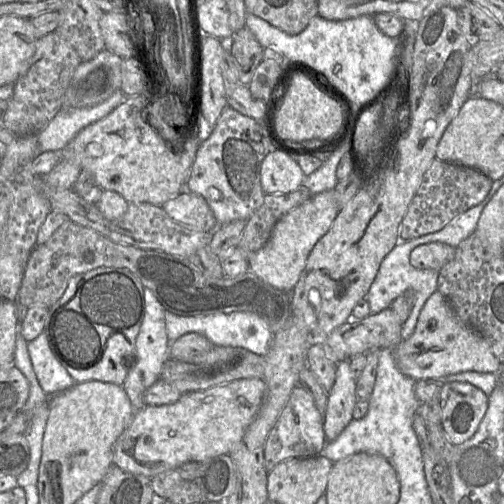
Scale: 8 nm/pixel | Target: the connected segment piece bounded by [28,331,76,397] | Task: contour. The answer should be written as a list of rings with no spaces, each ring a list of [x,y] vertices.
[[[45,331],[28,342],[28,353],[38,382],[49,397],[76,384],[51,350]]]

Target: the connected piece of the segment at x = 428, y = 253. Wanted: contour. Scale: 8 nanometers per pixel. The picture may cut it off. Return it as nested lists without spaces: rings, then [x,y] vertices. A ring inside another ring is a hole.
[[[431,242],[415,248],[410,253],[409,262],[415,269],[440,271],[448,262],[454,259],[455,253],[456,248],[450,245]]]

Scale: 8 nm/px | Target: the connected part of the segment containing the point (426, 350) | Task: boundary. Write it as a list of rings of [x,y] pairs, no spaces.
[[[438,291],[428,298],[413,334],[394,348],[394,355],[399,370],[415,381],[442,379],[464,371],[499,373],[502,367],[489,342],[459,319],[446,298]]]

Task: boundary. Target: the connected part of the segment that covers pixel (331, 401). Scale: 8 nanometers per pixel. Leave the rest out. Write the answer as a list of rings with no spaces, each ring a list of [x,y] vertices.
[[[349,360],[337,363],[335,382],[328,392],[324,413],[324,433],[327,442],[335,440],[354,419],[353,410],[357,403],[356,380],[352,376]]]

